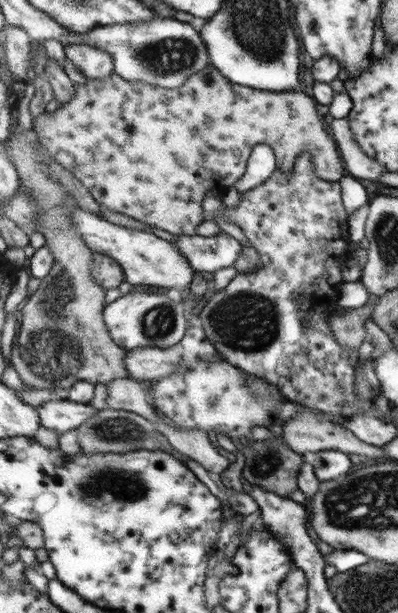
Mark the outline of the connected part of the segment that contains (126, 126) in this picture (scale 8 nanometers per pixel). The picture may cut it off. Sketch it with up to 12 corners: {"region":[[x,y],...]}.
{"region":[[212,64],[178,89],[108,79],[33,118],[112,211],[194,235],[254,145],[328,182],[296,92]]}

